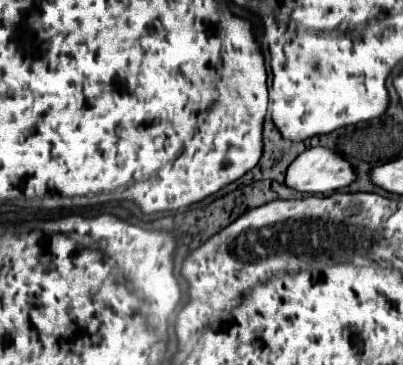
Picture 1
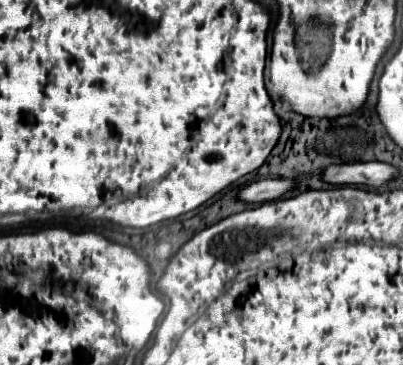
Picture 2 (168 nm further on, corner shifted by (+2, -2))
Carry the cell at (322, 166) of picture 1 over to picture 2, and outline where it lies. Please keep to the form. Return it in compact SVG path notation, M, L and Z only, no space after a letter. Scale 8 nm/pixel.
M277 178L277 180L257 180L251 182L249 186L245 186L243 190L239 190L237 200L245 202L245 204L261 204L261 202L271 202L281 198L285 192L295 188L295 180L285 180L285 178Z

